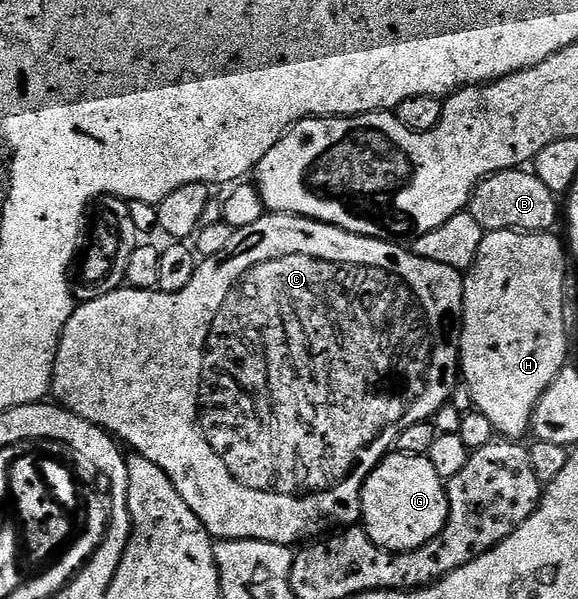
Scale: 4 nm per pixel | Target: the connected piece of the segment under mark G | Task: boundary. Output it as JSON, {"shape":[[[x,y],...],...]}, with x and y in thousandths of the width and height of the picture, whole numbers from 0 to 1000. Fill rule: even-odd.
{"shape":[[[680,753],[647,780],[623,828],[626,881],[656,917],[706,923],[744,907],[765,886],[775,865],[775,818],[770,798],[751,786],[739,760]]]}

